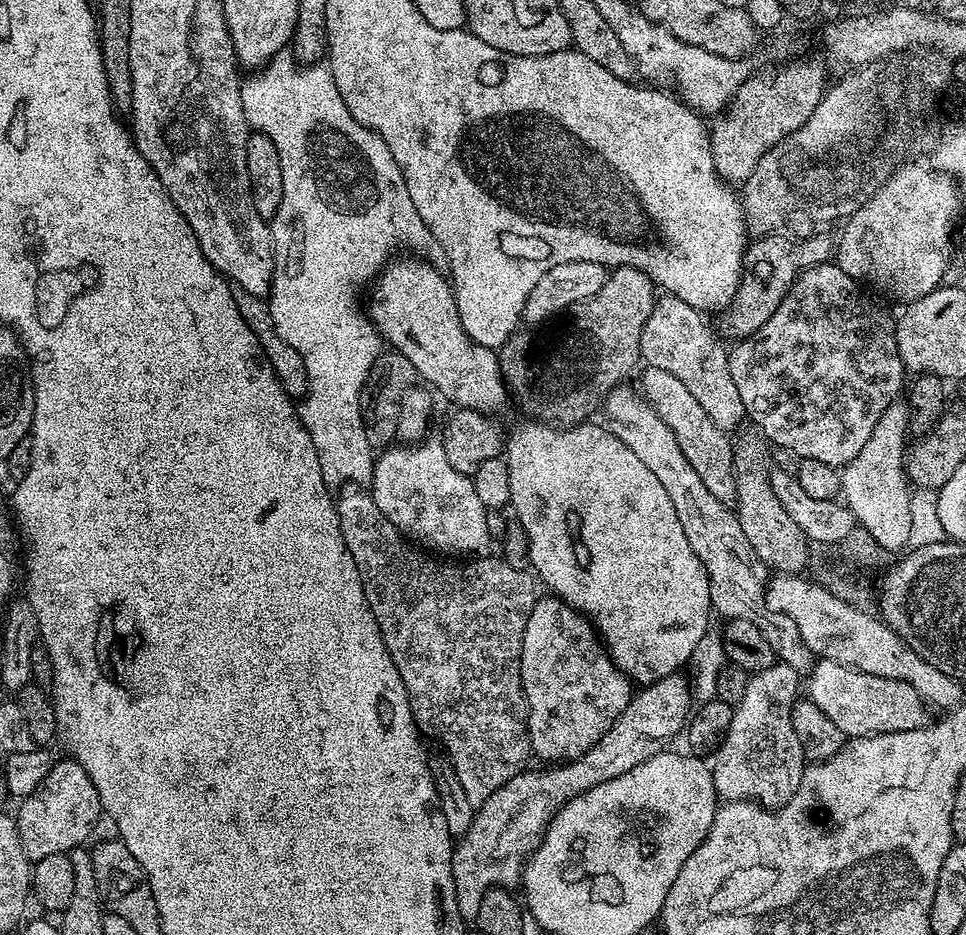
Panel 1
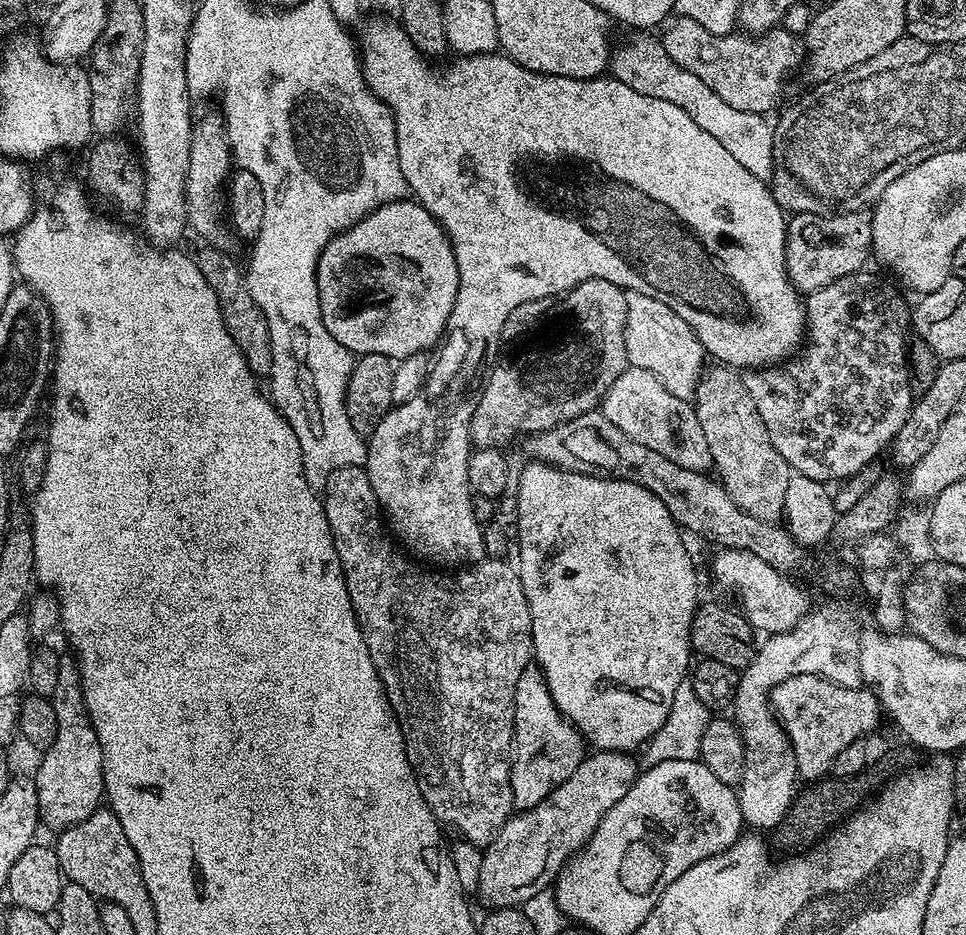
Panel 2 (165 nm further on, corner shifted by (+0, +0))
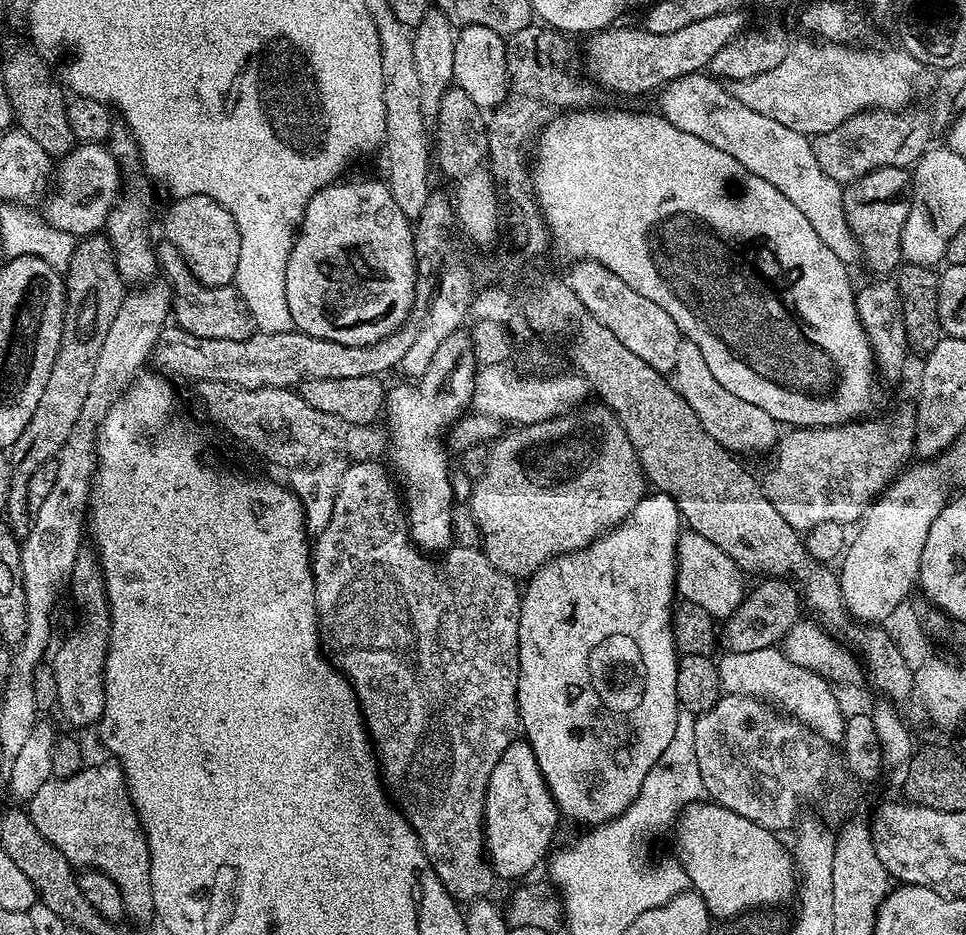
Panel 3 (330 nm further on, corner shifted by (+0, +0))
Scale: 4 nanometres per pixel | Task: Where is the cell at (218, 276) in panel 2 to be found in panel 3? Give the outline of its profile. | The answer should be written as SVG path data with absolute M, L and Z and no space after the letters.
M167 242L161 245L155 249L156 262L172 286L172 311L178 327L198 338L244 340L251 336L254 331L252 311L246 306L240 291L235 286L211 288L198 282L176 247Z

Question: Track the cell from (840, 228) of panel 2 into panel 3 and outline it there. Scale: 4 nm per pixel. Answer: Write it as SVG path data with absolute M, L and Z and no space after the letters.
M879 168L878 170L874 170L870 174L863 176L862 178L858 178L854 183L847 185L844 188L844 209L846 210L846 214L848 215L848 225L850 226L850 230L854 235L856 235L857 240L860 241L860 254L863 260L863 263L868 263L870 267L873 268L876 272L892 272L895 273L897 269L901 267L902 264L902 226L906 226L906 218L908 217L908 201L909 197L906 193L910 188L910 176L905 169L902 168Z

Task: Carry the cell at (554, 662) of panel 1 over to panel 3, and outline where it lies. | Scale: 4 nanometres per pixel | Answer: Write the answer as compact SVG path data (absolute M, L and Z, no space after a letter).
M523 738L513 740L502 758L498 758L494 774L490 774L484 799L484 850L493 873L499 879L501 876L504 880L516 880L534 871L540 859L549 855L548 847L560 823L560 809L542 778L534 750Z

